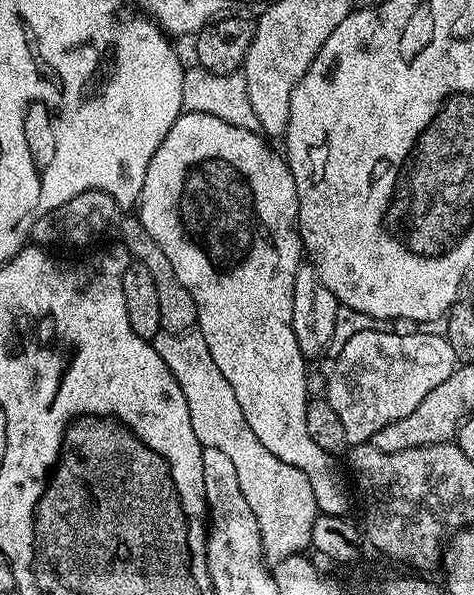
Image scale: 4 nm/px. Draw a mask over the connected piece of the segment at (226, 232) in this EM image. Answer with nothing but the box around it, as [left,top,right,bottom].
[138,113,348,515]

